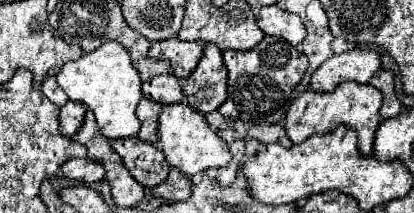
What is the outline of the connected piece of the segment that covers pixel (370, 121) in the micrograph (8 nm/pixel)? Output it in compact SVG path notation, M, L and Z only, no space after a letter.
M344 82L334 92L324 92L324 94L306 90L286 110L284 130L286 130L288 138L292 140L292 144L300 144L300 142L304 142L306 138L310 138L314 134L326 134L326 132L336 130L338 126L348 126L348 128L356 130L356 134L358 134L360 154L372 154L374 132L376 132L378 124L382 122L380 112L378 112L380 104L382 104L380 90L372 88L370 84Z

